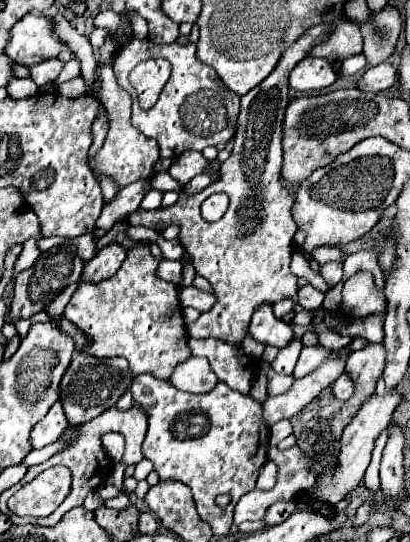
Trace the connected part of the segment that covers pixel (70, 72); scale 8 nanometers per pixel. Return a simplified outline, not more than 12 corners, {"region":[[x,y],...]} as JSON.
{"region":[[77,58],[65,62],[55,86],[81,74]]}

